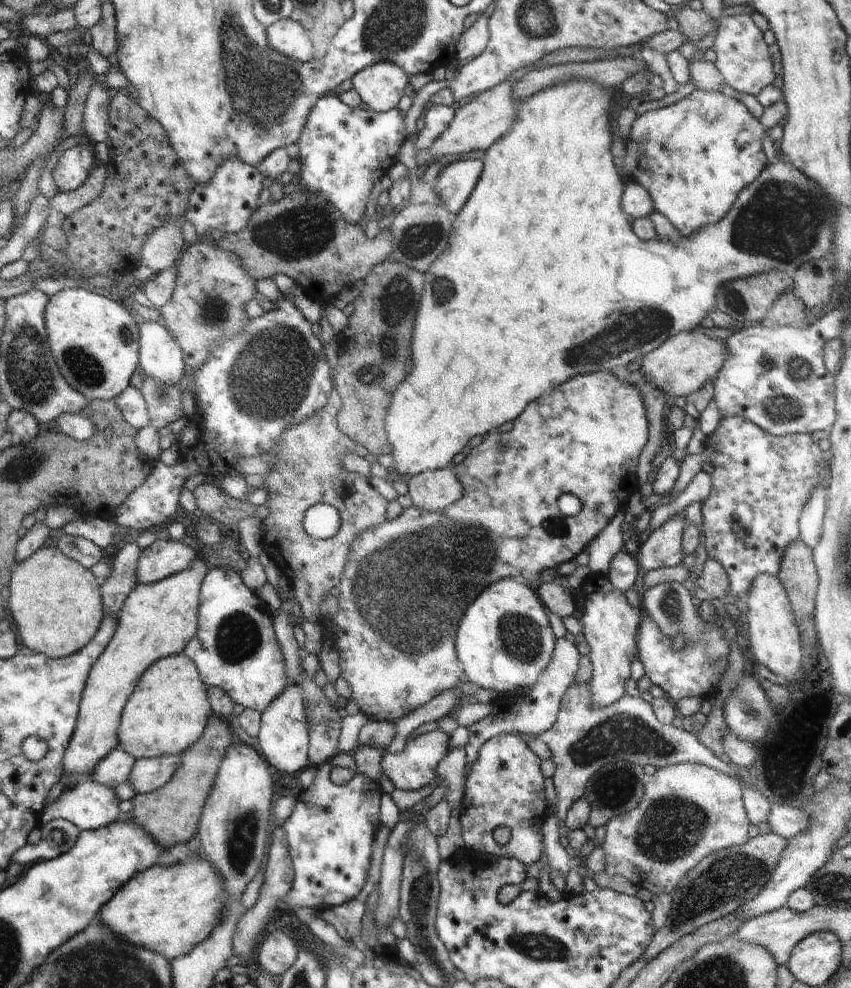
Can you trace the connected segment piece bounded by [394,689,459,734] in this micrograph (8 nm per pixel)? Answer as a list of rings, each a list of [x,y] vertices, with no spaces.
[[[450,689],[447,693],[439,694],[434,700],[427,702],[416,710],[408,713],[394,722],[396,731],[402,731],[405,734],[412,734],[416,728],[428,722],[434,722],[441,716],[451,715],[459,707],[459,693],[457,690]]]

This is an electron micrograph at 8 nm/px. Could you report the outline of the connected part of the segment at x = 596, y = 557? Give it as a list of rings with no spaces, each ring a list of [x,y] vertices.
[[[620,524],[605,526],[589,546],[588,566],[592,574],[607,576],[611,558],[622,548],[623,529]]]

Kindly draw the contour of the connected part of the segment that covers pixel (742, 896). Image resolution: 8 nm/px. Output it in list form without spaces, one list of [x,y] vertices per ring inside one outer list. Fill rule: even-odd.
[[[772,831],[768,834],[755,833],[743,845],[714,853],[712,858],[704,858],[704,862],[700,862],[700,866],[691,870],[687,880],[680,881],[679,888],[672,892],[670,918],[655,934],[647,953],[644,954],[645,959],[650,961],[670,948],[684,935],[692,932],[697,924],[708,924],[724,915],[731,915],[751,901],[771,880],[771,875],[778,868],[778,860],[782,860],[780,856],[786,852],[788,843],[788,839]]]

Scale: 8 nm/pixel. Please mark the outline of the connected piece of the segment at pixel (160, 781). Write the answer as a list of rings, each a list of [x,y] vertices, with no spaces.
[[[179,756],[136,759],[130,774],[130,786],[136,793],[151,793],[167,784],[175,774]]]

